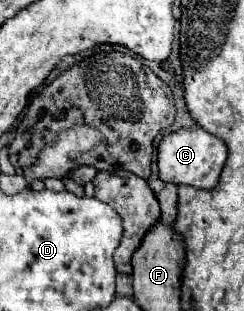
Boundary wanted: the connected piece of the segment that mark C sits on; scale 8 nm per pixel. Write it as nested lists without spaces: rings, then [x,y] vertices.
[[[193,126],[189,130],[177,130],[167,134],[159,144],[157,154],[157,166],[159,166],[159,178],[163,182],[173,182],[175,186],[187,184],[201,190],[211,190],[219,182],[219,174],[223,170],[223,164],[227,160],[227,146],[221,144],[217,136],[205,132],[199,126]]]

